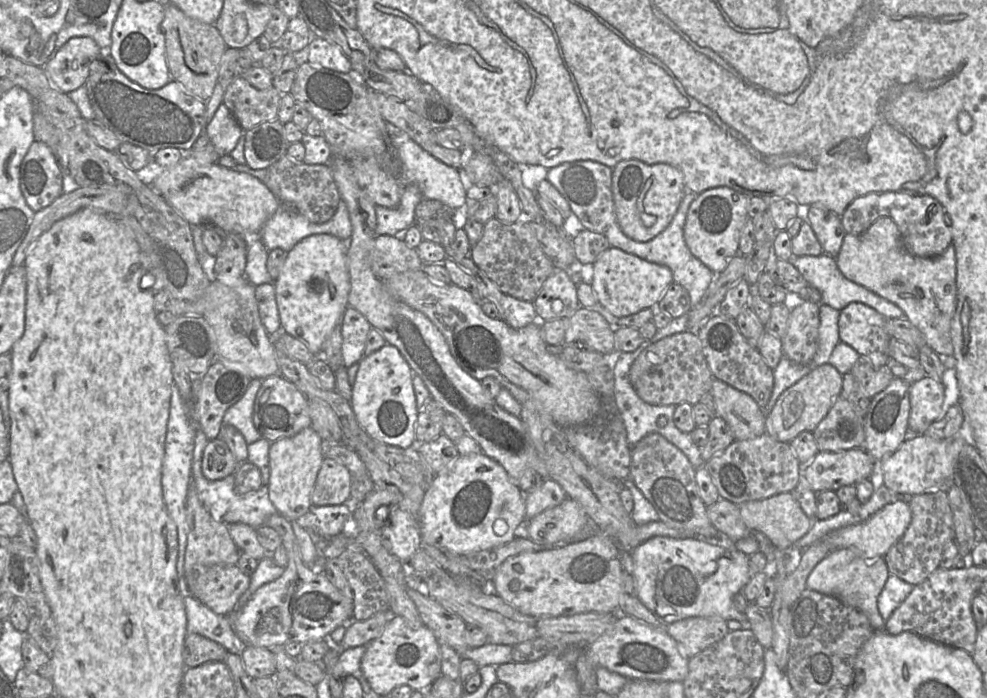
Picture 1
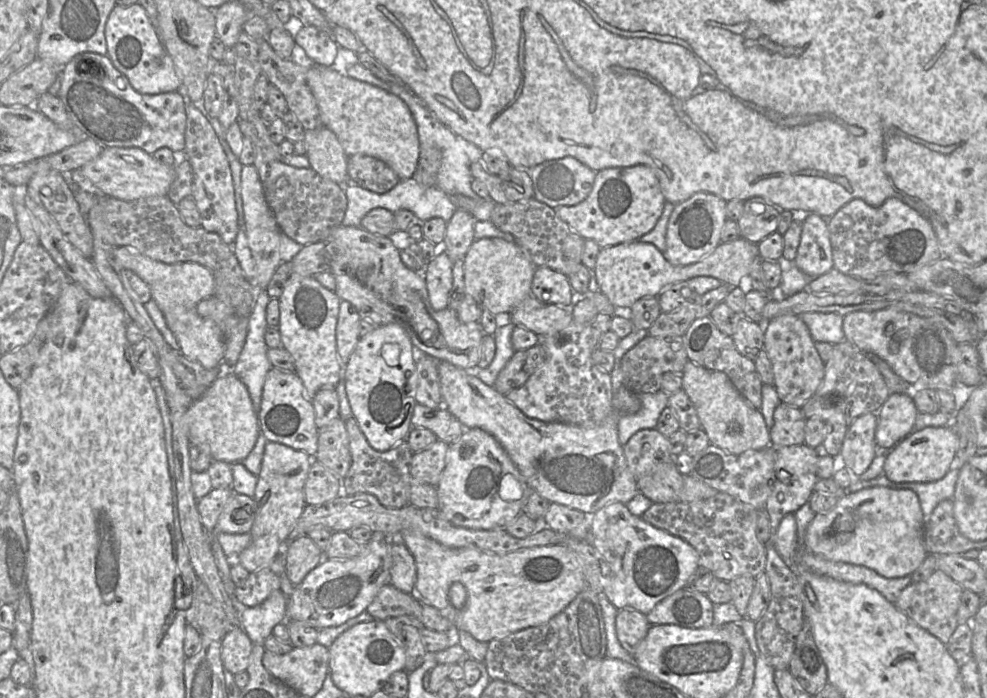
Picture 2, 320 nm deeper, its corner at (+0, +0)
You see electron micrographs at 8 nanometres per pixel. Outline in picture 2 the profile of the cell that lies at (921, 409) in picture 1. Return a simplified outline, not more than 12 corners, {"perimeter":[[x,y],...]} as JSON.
{"perimeter":[[912,389],[891,393],[877,412],[878,450],[911,434]]}

